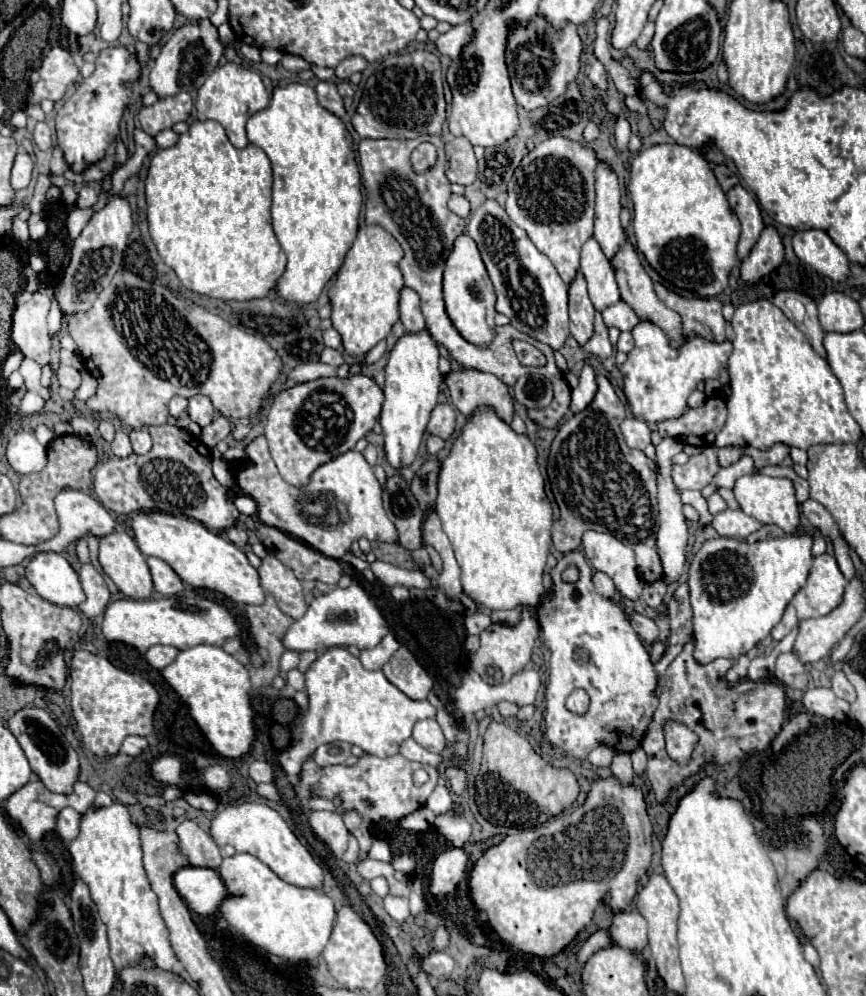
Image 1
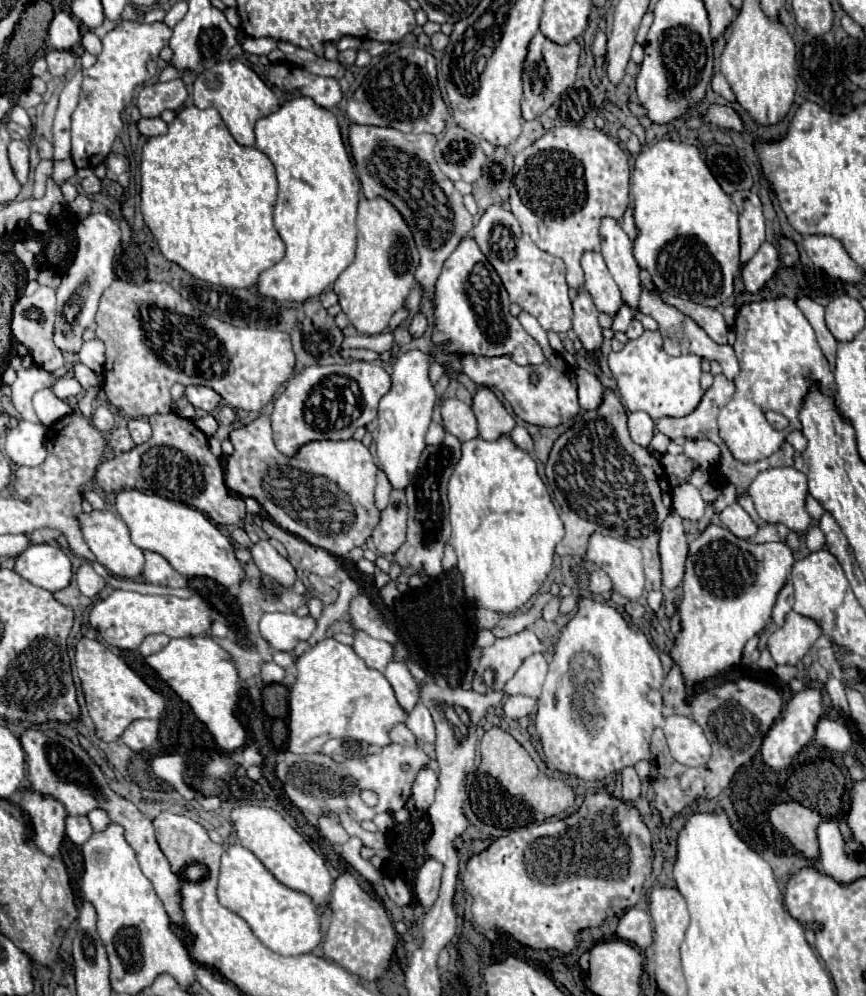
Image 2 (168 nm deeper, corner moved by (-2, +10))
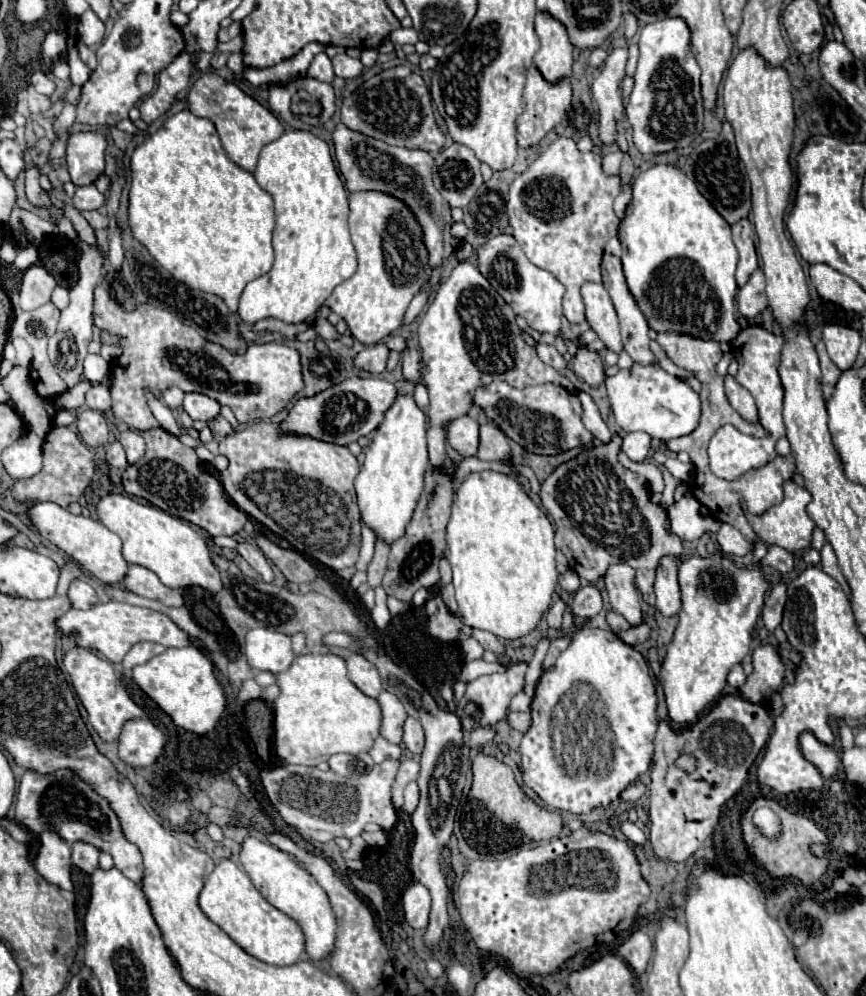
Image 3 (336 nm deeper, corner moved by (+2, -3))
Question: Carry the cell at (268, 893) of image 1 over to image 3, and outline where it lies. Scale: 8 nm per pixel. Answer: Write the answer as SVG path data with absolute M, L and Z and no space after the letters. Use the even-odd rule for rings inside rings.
M222 859L212 875L208 877L202 893L200 893L200 909L222 929L226 931L246 953L252 957L270 963L270 965L294 965L304 955L304 933L300 925L270 905L254 887L248 873L240 869L234 861Z

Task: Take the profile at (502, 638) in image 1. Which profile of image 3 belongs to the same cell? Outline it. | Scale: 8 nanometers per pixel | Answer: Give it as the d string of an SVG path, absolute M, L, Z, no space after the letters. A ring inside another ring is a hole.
M508 661L502 663L504 673L492 673L478 677L468 683L464 701L460 701L456 715L464 721L464 703L474 703L480 709L478 725L496 725L500 719L506 717L510 699L522 691L524 687L524 673L528 669L526 661Z

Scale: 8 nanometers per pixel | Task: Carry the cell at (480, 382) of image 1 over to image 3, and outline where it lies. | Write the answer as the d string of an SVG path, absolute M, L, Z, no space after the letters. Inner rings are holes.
M484 423L480 425L480 449L478 449L478 459L482 461L508 461L508 463L514 463L510 461L510 443L508 443L508 437L494 425L494 423Z

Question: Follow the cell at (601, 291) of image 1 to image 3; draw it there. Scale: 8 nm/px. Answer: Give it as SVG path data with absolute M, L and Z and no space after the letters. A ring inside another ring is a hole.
M586 283L582 285L582 299L586 305L586 321L604 341L604 345L616 353L622 349L622 339L618 331L618 317L610 295L606 293L602 283Z

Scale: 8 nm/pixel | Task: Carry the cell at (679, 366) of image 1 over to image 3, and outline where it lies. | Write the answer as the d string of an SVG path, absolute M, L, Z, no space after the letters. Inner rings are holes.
M634 363L630 369L620 369L616 375L606 377L604 383L614 419L626 433L646 431L658 441L668 441L692 433L700 421L698 393L684 379L666 373L658 363Z

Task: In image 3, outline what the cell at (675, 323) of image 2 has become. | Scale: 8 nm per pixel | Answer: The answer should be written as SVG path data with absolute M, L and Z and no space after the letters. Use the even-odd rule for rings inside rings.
M728 373L724 377L724 387L726 387L726 395L728 395L728 401L730 405L748 421L758 421L758 411L756 411L756 405L754 405L754 399L752 395L742 387L738 385L738 381Z

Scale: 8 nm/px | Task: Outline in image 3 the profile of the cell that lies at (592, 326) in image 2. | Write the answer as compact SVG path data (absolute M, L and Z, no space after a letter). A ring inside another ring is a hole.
M578 343L578 353L572 357L572 369L578 375L578 379L586 381L592 387L598 387L606 375L604 375L604 363L598 351L588 349L588 345Z

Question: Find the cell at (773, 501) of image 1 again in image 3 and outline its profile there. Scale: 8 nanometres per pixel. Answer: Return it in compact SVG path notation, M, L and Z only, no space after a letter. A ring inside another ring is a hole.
M784 481L784 499L772 507L768 507L762 515L752 515L746 513L748 523L752 525L754 533L768 545L780 545L786 551L802 551L806 547L810 547L810 539L812 539L812 529L814 529L814 521L806 515L806 505L810 503L810 493L796 485L794 481Z

